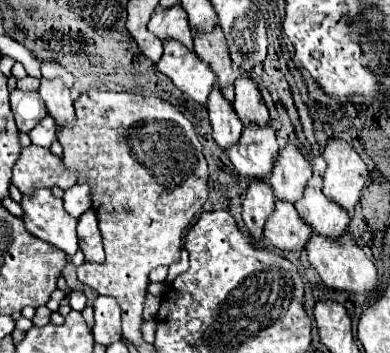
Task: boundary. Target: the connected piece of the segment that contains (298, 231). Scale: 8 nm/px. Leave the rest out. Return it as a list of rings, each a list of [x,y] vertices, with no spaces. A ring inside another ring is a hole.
[[[277,201],[275,211],[267,219],[263,233],[273,247],[281,251],[291,251],[291,249],[305,249],[313,229],[297,215],[293,203]]]

